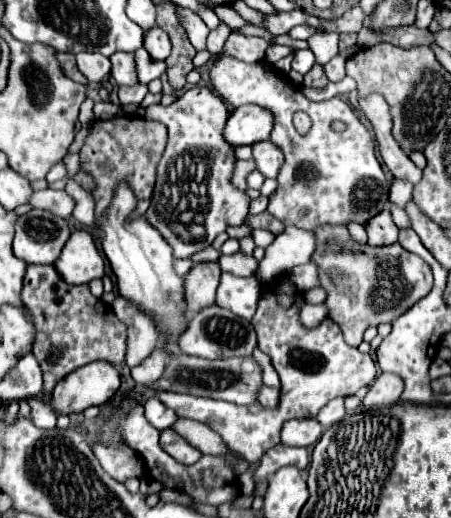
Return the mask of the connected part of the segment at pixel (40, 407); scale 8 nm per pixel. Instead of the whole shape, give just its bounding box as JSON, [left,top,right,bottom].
[28,399,56,429]

